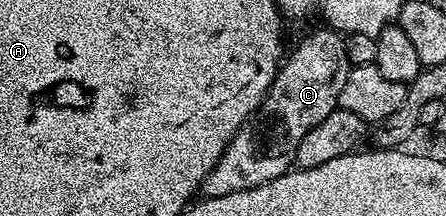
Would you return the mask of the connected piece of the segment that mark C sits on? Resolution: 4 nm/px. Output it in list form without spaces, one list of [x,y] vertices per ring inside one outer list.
[[[331,28],[316,30],[308,34],[292,50],[292,55],[283,59],[276,72],[276,79],[256,113],[242,124],[242,128],[230,140],[230,144],[222,152],[218,164],[204,177],[199,193],[206,198],[214,196],[230,196],[230,192],[242,192],[250,188],[258,188],[258,184],[266,184],[286,171],[293,169],[298,152],[298,144],[302,144],[302,136],[314,128],[314,124],[322,124],[330,112],[337,109],[338,99],[342,92],[342,84],[346,84],[349,72],[348,57],[344,47],[344,38]]]

